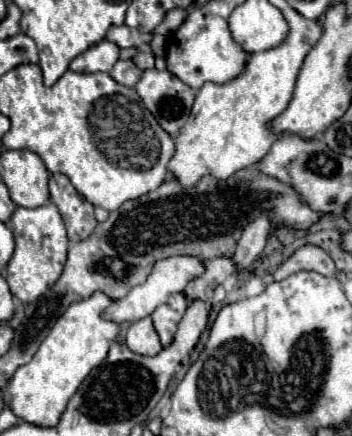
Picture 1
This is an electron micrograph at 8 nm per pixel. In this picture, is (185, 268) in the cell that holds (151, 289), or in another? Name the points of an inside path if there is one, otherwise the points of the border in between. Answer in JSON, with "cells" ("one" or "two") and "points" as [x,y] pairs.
{"cells":"one","points":[[171,279]]}

